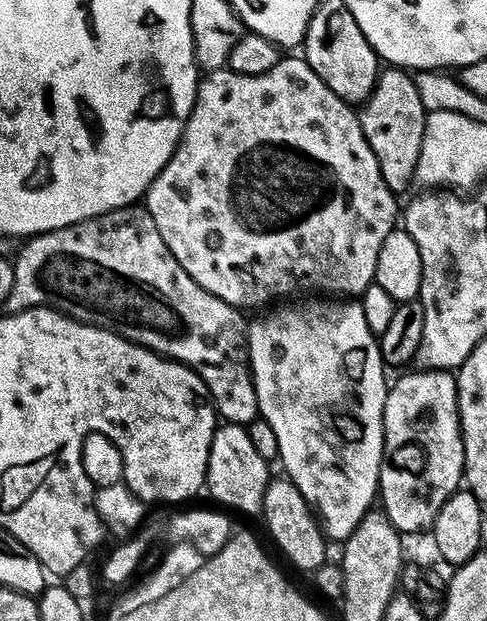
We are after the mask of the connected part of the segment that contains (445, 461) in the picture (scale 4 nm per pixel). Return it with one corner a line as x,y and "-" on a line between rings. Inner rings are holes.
443,369
412,372
403,374
394,385
392,382
385,394
385,453
381,456
381,470
377,480
380,508
402,534
432,530
439,507
443,507
449,496
457,492
465,475
456,376

